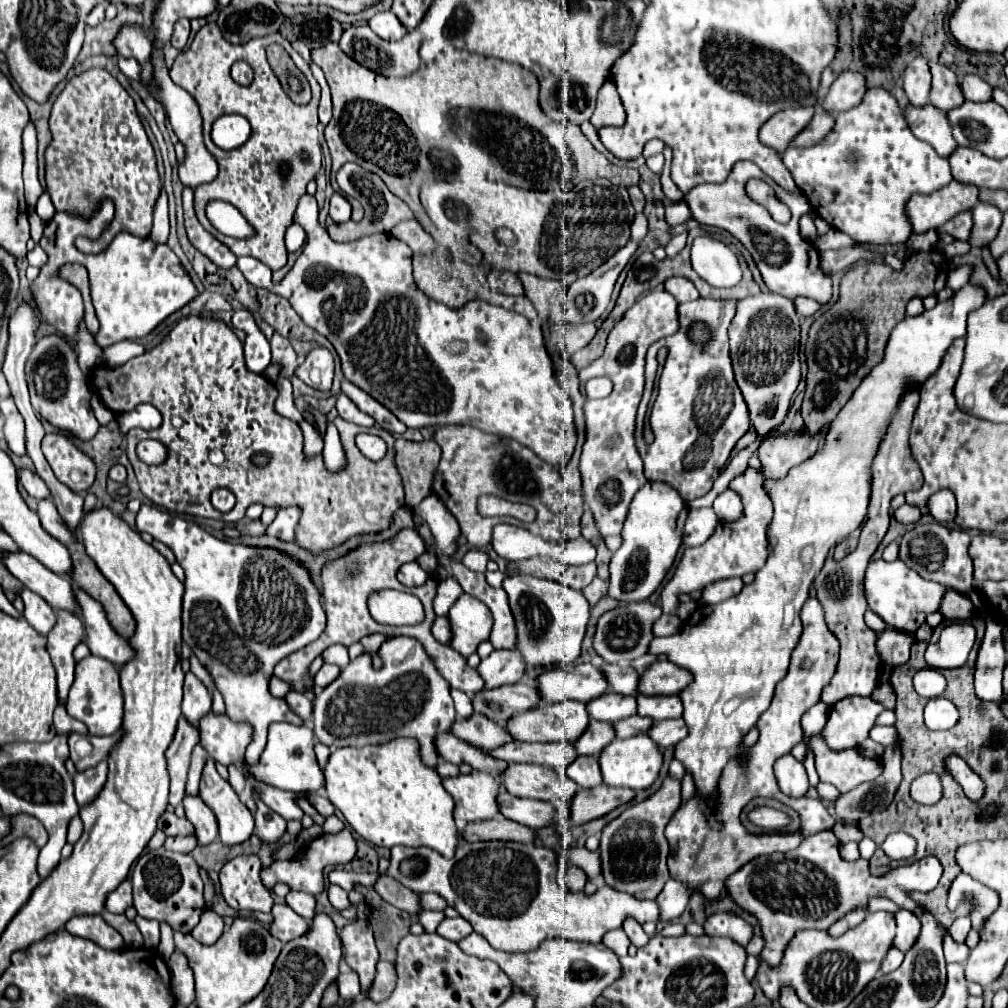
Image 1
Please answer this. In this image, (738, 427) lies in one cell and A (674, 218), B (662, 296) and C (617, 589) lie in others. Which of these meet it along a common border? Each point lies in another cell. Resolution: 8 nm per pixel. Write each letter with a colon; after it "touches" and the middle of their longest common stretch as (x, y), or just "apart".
A: apart
B: touches (639, 455)
C: touches (671, 487)

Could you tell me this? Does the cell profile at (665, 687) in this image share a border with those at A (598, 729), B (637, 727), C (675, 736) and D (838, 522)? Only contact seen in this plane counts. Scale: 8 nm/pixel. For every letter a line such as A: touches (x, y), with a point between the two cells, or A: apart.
A: apart
B: apart
C: apart
D: touches (685, 669)

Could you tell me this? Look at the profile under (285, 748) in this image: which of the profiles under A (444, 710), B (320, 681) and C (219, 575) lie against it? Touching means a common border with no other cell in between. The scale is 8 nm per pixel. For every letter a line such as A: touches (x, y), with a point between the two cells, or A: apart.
A: touches (313, 731)
B: apart
C: touches (266, 736)

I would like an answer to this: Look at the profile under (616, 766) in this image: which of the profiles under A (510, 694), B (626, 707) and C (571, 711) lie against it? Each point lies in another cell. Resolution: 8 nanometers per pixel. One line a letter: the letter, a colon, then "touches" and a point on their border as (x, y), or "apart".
A: apart
B: apart
C: apart

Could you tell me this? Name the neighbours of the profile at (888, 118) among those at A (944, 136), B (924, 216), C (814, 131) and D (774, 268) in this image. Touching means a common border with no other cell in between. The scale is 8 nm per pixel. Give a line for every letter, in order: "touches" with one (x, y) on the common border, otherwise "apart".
A: touches (922, 139)
B: touches (920, 192)
C: touches (821, 140)
D: touches (805, 197)

